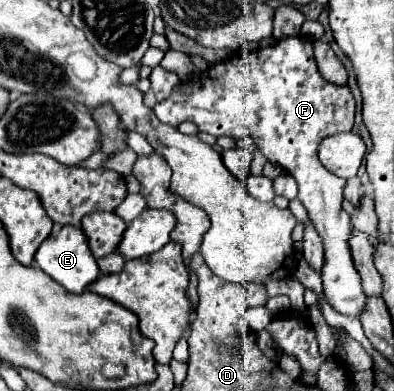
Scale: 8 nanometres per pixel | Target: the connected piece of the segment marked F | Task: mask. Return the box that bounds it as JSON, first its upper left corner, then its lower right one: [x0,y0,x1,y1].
[154,36,368,318]

